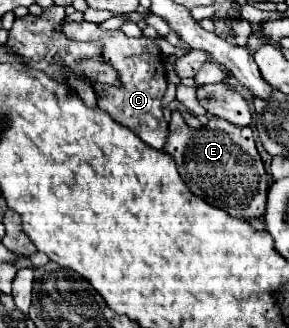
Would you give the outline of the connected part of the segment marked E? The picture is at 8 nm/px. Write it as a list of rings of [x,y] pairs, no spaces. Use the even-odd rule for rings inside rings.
[[[173,112],[167,144],[163,150],[173,156],[177,170],[189,190],[207,204],[221,208],[239,220],[263,216],[269,176],[255,148],[253,130],[249,126],[235,126],[227,120],[211,118],[207,126],[195,130],[183,122],[179,112]]]

